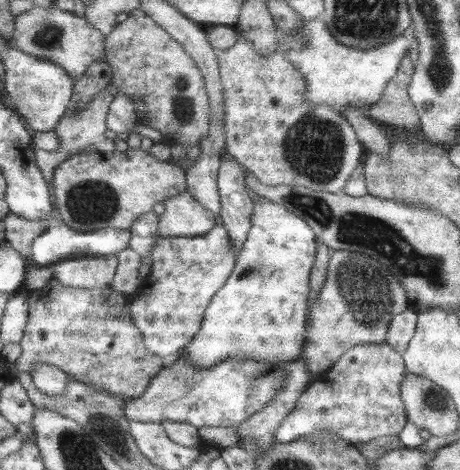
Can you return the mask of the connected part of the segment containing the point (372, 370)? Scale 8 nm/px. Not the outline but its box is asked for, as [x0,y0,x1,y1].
[275,343,409,444]

